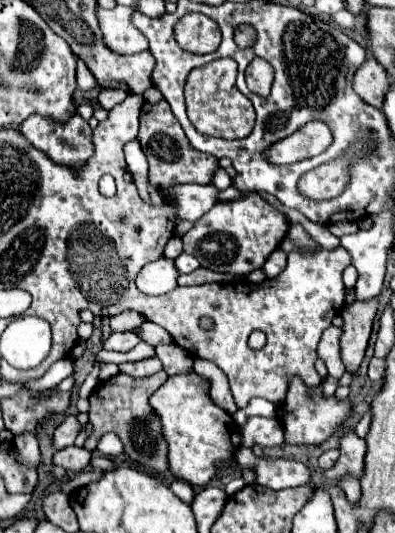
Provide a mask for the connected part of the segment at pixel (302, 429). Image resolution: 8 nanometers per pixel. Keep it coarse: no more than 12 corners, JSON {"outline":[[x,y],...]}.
{"outline":[[290,380],[278,408],[288,444],[320,444],[350,416],[350,402],[324,400]]}

